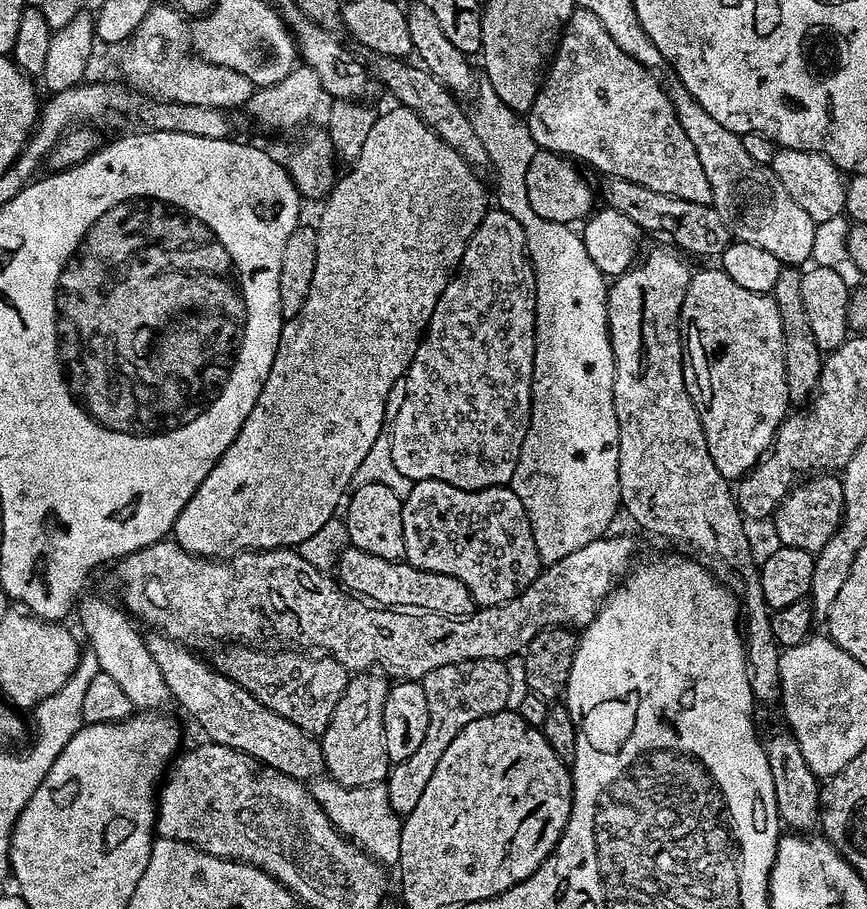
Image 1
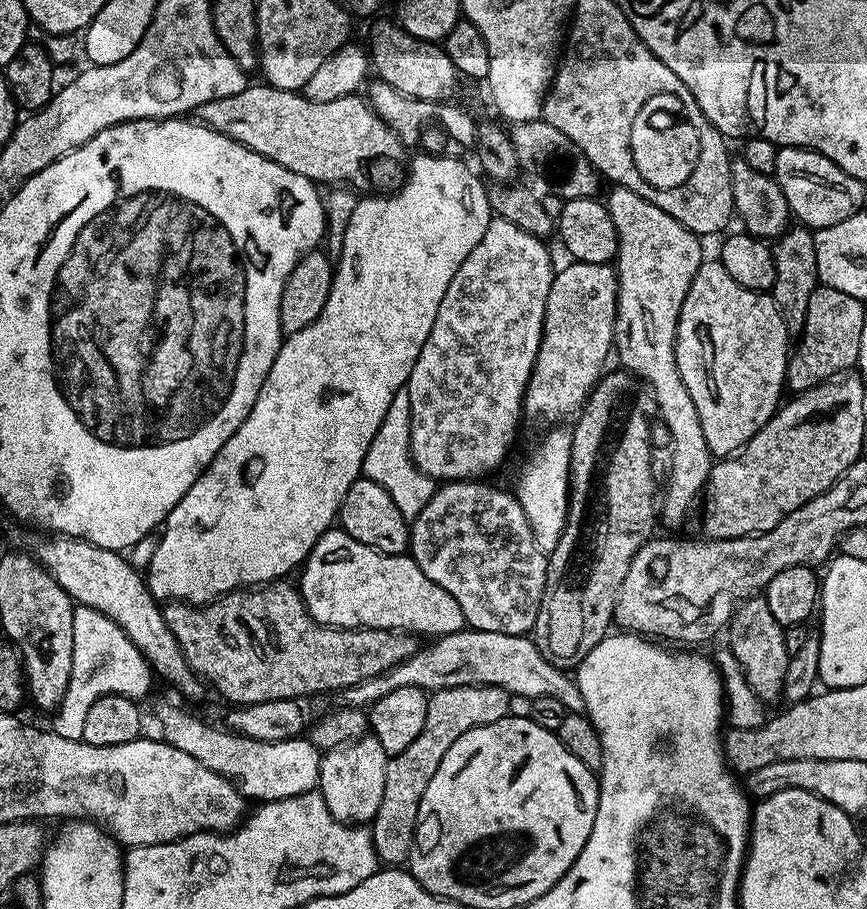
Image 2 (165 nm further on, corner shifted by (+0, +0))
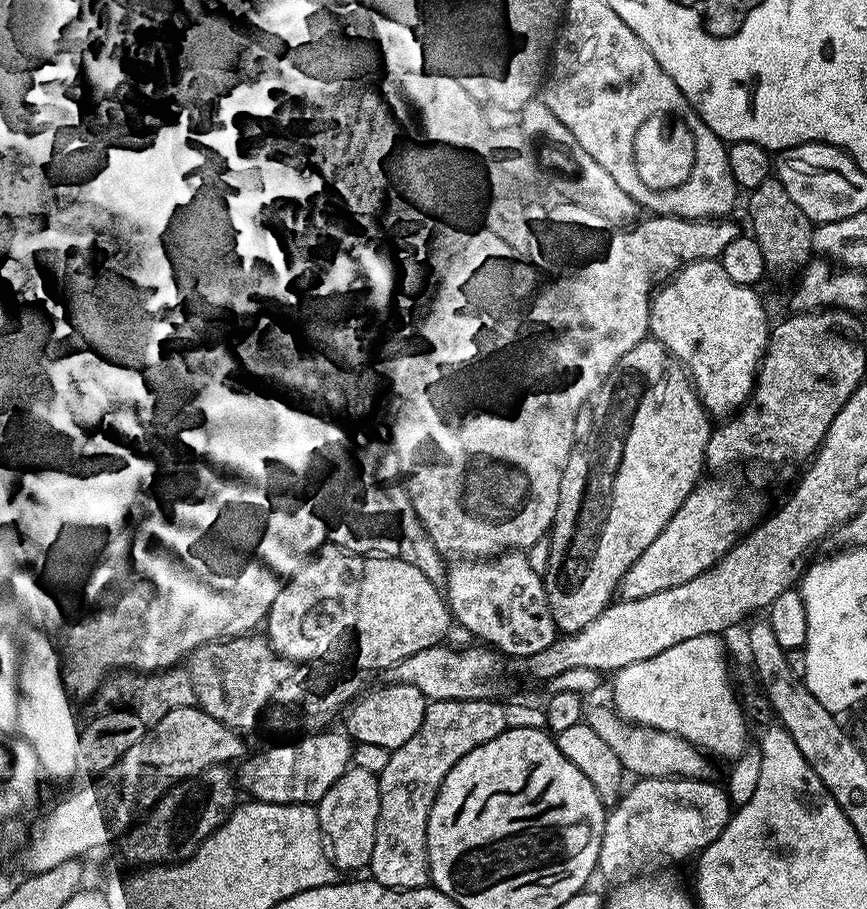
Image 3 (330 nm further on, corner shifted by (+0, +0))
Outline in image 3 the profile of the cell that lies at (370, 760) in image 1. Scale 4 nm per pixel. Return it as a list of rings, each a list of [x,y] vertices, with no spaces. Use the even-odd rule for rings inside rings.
[[[352,766],[336,778],[330,790],[315,805],[332,863],[337,869],[356,872],[372,862],[374,842],[380,817],[380,782],[377,773]]]

